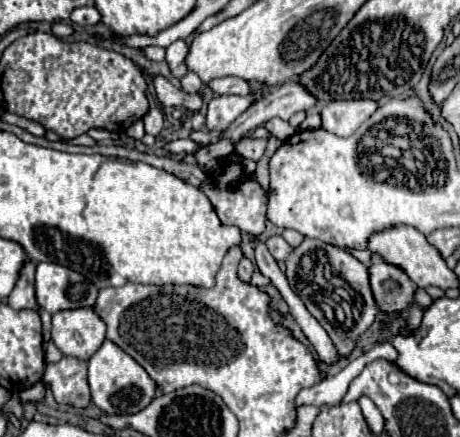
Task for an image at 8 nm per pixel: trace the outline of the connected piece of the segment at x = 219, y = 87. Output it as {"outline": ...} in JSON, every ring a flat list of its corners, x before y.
{"outline":[[222,77,222,79,214,79,208,83,212,87,214,93,224,95,224,93,232,93,232,95,248,95,250,93,250,83,240,79,240,77]]}

